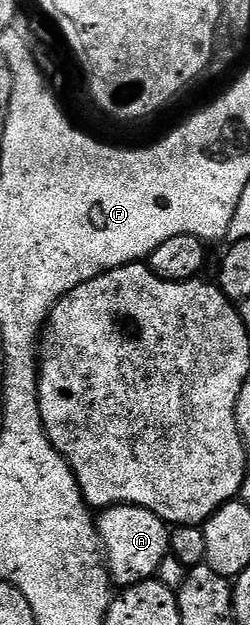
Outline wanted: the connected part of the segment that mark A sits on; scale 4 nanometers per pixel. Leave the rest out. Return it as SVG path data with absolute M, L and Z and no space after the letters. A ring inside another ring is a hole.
M108 506L98 515L97 525L103 539L105 565L116 587L135 586L158 575L161 560L168 557L171 548L171 530L162 518L140 506Z

